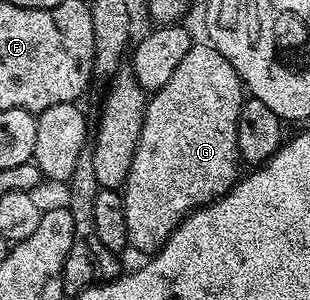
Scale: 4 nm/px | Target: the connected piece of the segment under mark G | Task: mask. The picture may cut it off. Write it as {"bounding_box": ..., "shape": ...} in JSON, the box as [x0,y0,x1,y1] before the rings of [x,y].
{"bounding_box":[123,42,243,253],"shape":[[[198,42],[179,61],[171,81],[163,89],[152,92],[145,104],[143,129],[139,133],[139,145],[135,145],[135,157],[125,178],[123,194],[127,213],[127,237],[129,247],[137,251],[156,253],[171,237],[185,216],[198,207],[221,198],[233,188],[239,178],[237,153],[237,122],[243,102],[241,78],[231,69],[231,61],[223,57],[208,42]]]}

